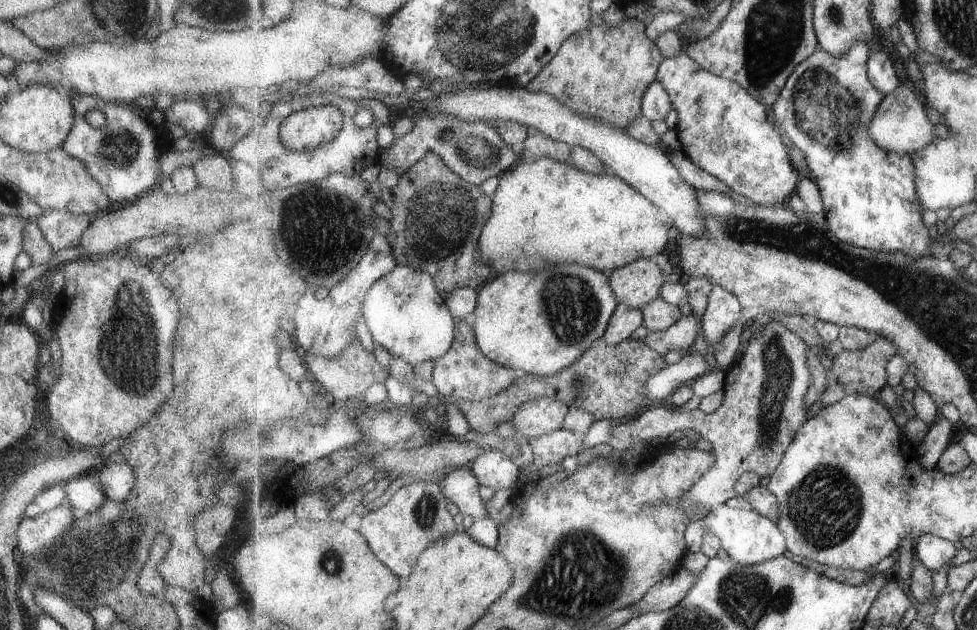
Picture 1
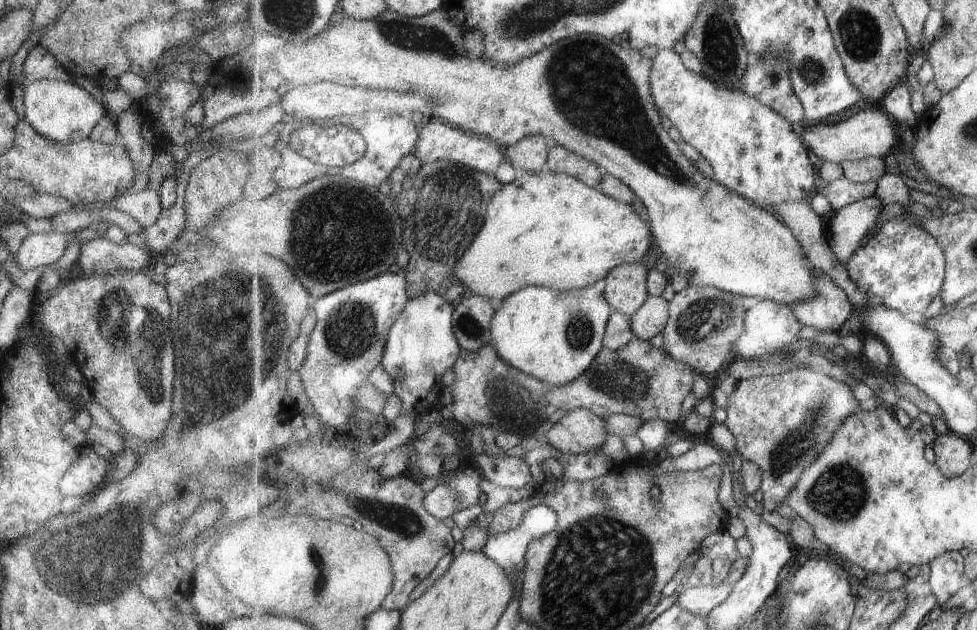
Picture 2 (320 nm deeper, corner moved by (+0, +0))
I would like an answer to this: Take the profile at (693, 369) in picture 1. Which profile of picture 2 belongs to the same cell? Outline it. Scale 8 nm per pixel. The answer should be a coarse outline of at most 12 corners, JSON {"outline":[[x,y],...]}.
{"outline":[[791,305],[747,310],[737,358],[763,358],[797,342],[805,324]]}

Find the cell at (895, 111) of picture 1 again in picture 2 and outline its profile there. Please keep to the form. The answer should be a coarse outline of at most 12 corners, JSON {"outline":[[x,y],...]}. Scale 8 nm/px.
{"outline":[[883,109],[797,134],[815,161],[885,158],[897,130]]}

